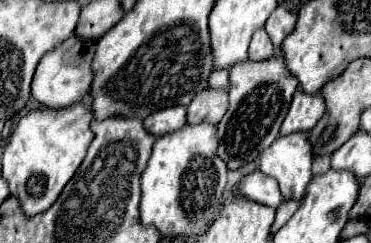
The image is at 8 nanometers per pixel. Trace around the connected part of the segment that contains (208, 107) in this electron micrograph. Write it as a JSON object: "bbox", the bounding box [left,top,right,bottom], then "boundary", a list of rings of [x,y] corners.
{"bbox":[187,89,227,125],"boundary":[[[205,89],[187,107],[187,123],[197,125],[197,123],[211,123],[217,125],[219,119],[223,119],[227,111],[227,91],[215,91],[215,89]]]}

